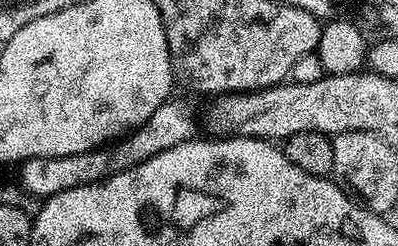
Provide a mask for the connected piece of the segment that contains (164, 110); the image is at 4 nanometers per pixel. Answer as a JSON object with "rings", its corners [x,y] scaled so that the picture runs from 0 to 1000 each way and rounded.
{"rings":[[[440,415],[410,419],[389,447],[384,476],[374,476],[337,533],[312,549],[307,565],[286,569],[276,589],[163,638],[58,650],[45,683],[50,752],[73,789],[90,793],[90,813],[106,817],[163,768],[193,768],[204,752],[271,728],[276,711],[291,711],[296,695],[334,687],[354,671],[354,654],[374,654],[374,638],[394,638],[394,622],[415,622],[415,606],[435,606],[435,589],[455,589],[467,565],[492,545],[490,484],[465,423]]]}

